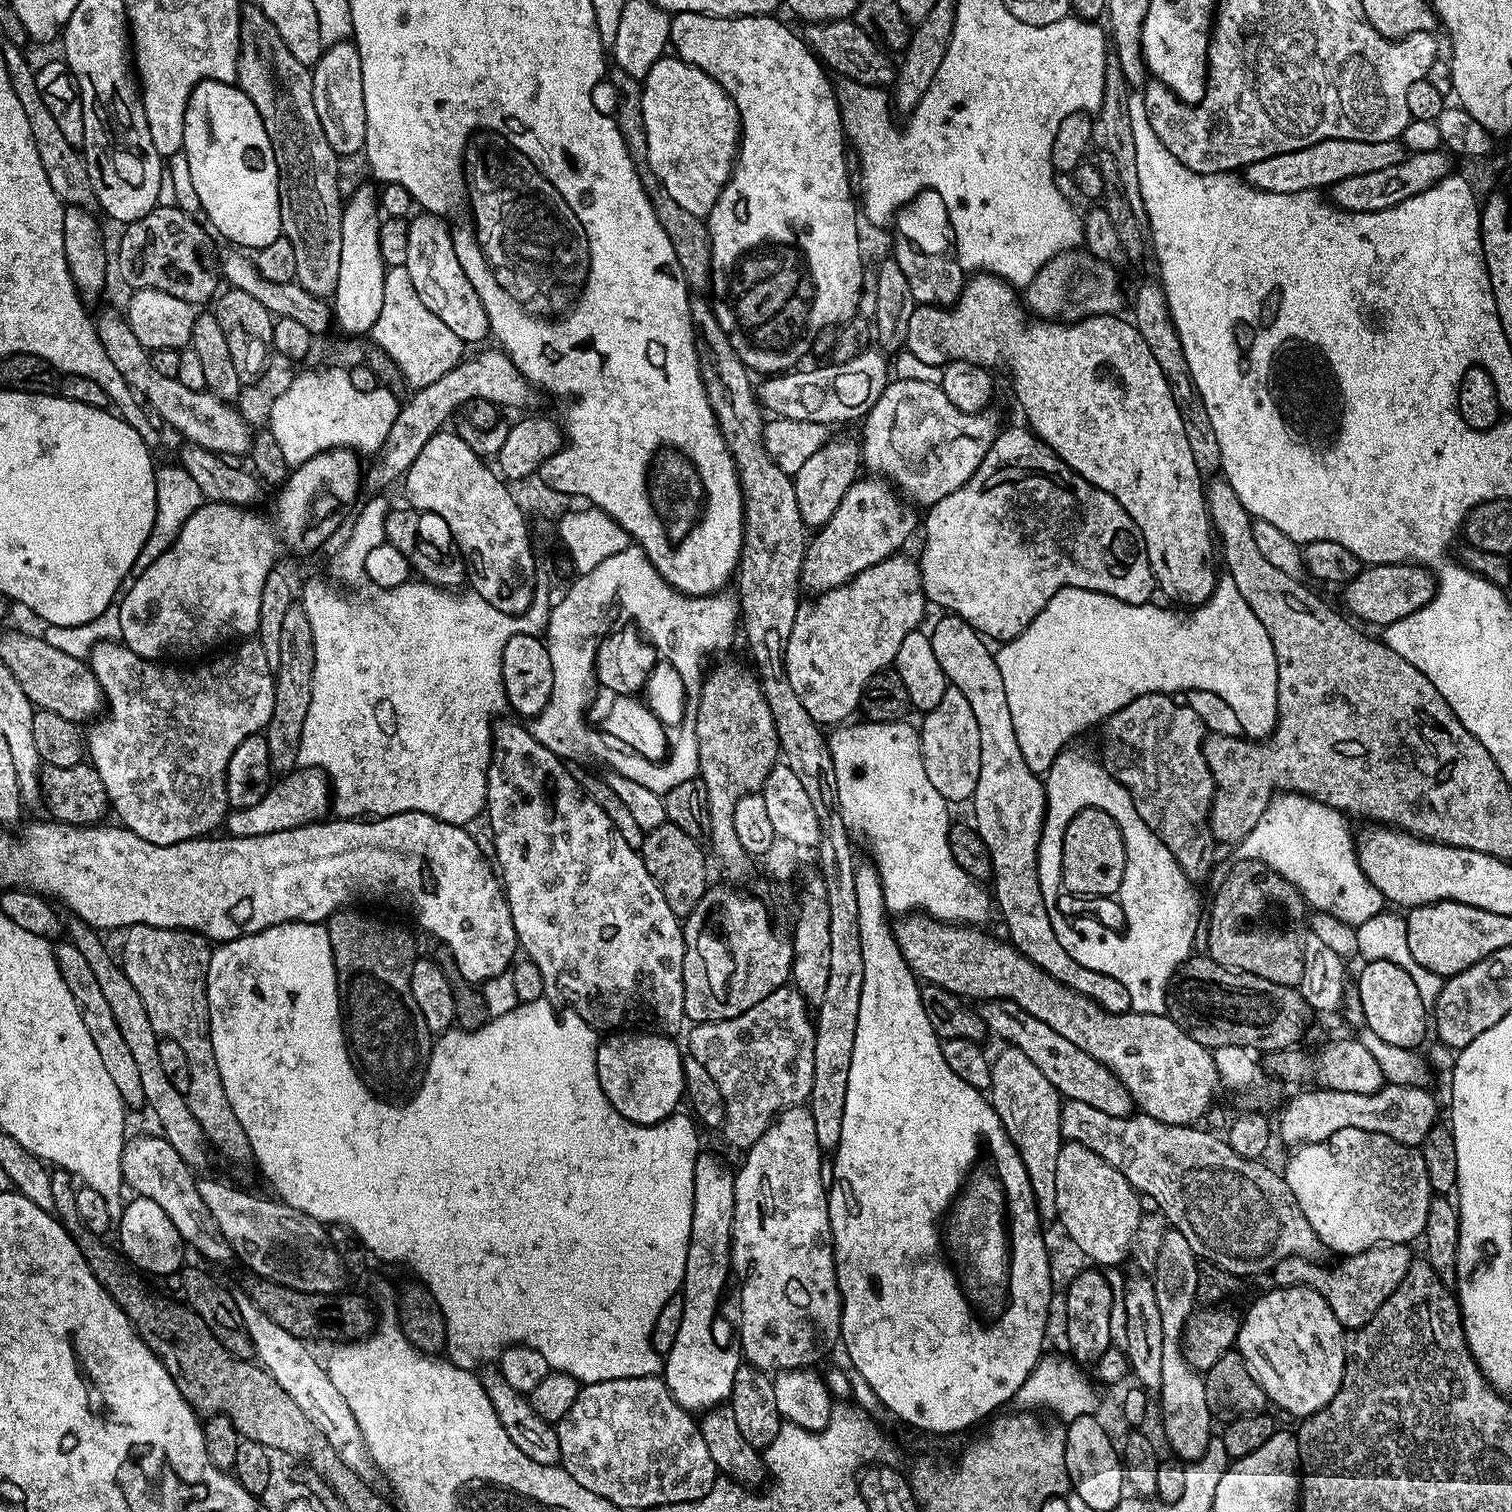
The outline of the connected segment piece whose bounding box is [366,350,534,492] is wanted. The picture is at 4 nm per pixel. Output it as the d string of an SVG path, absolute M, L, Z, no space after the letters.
M502 350L496 352L480 352L477 356L469 355L460 361L458 367L442 374L438 382L430 382L430 386L415 389L408 401L404 400L400 405L400 413L386 435L386 440L381 445L377 459L366 468L366 484L374 491L380 492L388 488L392 483L399 481L404 473L418 458L422 446L435 432L441 431L444 424L451 416L452 411L459 409L467 400L482 398L486 402L495 404L501 409L520 408L532 400L533 385L514 366L511 358Z

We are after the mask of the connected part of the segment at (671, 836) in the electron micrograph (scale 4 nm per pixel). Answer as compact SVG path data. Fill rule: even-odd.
M665 823L646 833L644 845L639 848L639 853L644 859L646 870L658 882L658 890L662 890L662 898L666 898L666 906L674 910L674 914L681 918L687 918L702 902L702 894L710 886L708 880L708 864L704 861L704 852L701 841L690 838L686 830L678 830L678 826Z

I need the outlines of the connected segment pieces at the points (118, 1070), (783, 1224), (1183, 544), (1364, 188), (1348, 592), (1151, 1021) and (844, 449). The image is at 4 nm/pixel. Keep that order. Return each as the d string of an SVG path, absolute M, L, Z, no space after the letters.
M67 942L60 943L55 945L54 951L58 970L62 974L62 982L66 982L66 990L70 990L70 994L74 994L74 1002L78 1002L82 1022L86 1022L86 1030L90 1030L90 1038L94 1038L94 1046L98 1046L98 1055L102 1058L102 1066L106 1066L106 1074L110 1074L114 1086L118 1086L118 1094L129 1109L140 1107L143 1109L146 1103L142 1074L138 1074L134 1054L130 1054L130 1046L126 1046L126 1038L122 1038L118 1030L118 1022L114 1022L114 1010L110 1010L106 997L98 986L98 978L94 978L94 970L90 970L90 965L86 962L85 956L79 952L78 946Z
M797 1106L794 1108L785 1108L779 1116L773 1119L772 1125L766 1130L766 1134L762 1134L762 1138L758 1138L758 1142L754 1142L754 1146L747 1149L744 1160L744 1165L741 1166L740 1172L735 1173L736 1185L734 1186L734 1226L732 1227L732 1266L734 1276L740 1279L740 1344L742 1356L747 1363L752 1367L760 1369L762 1372L769 1374L775 1373L777 1370L785 1368L812 1368L816 1363L831 1350L832 1347L837 1347L840 1340L840 1291L836 1285L836 1259L832 1253L832 1223L830 1222L830 1214L828 1213L828 1194L826 1191L826 1172L820 1169L820 1156L822 1157L822 1149L818 1146L818 1134L814 1131L814 1118L812 1112L806 1106Z
M989 272L973 275L967 281L962 294L956 299L951 308L936 308L932 304L922 304L916 307L914 314L910 314L910 334L906 351L914 354L922 361L945 365L950 362L974 362L978 366L989 370L1004 367L1012 371L1012 388L1016 391L1016 400L1024 411L1027 427L1035 432L1045 444L1048 444L1066 466L1070 466L1086 482L1106 490L1130 514L1130 518L1138 526L1138 530L1144 539L1146 554L1150 558L1152 573L1156 575L1157 585L1169 595L1172 602L1180 606L1195 606L1204 604L1215 592L1218 581L1218 560L1212 557L1214 554L1214 527L1208 515L1208 502L1206 499L1206 484L1202 474L1194 462L1194 454L1190 450L1190 442L1186 442L1186 430L1182 430L1182 414L1178 414L1178 406L1170 394L1170 386L1166 382L1166 374L1162 374L1162 366L1154 354L1150 354L1150 346L1142 338L1142 334L1136 329L1131 319L1120 320L1119 315L1114 316L1087 316L1085 320L1074 320L1071 322L1057 322L1056 320L1042 320L1030 318L1025 305L1016 297L1017 289L1009 284L1007 280L992 276Z
M1444 150L1413 152L1405 155L1402 162L1386 166L1386 170L1374 170L1371 174L1354 174L1354 178L1342 178L1342 182L1333 184L1330 189L1331 203L1347 212L1377 212L1390 206L1398 206L1398 202L1406 202L1406 198L1414 198L1414 194L1422 194L1430 190L1430 186L1442 182L1442 178L1446 178L1453 171L1451 158L1453 159Z
M1415 562L1374 564L1361 567L1359 574L1351 582L1343 585L1342 592L1345 604L1343 607L1357 621L1365 620L1360 621L1365 625L1387 626L1414 615L1418 610L1422 610L1422 606L1429 604L1433 594L1436 593L1436 577L1429 569Z
M904 914L897 920L900 921L895 921L894 924L896 941L900 944L904 960L921 981L937 984L938 987L972 1002L1009 1000L1022 1010L1026 1010L1026 1014L1034 1014L1038 1022L1046 1022L1050 1030L1062 1034L1062 1038L1074 1042L1078 1050L1086 1050L1090 1058L1102 1062L1102 1066L1109 1068L1122 1082L1122 1086L1126 1086L1126 1090L1132 1096L1133 1105L1143 1115L1163 1124L1192 1126L1211 1106L1212 1099L1216 1096L1216 1088L1221 1087L1220 1075L1212 1052L1194 1042L1194 1038L1190 1038L1190 1034L1184 1031L1171 1015L1142 1014L1131 1010L1108 1012L1101 1004L1094 1003L1090 998L1078 994L1073 988L1050 978L1046 970L1030 962L1030 958L1023 956L1017 948L1012 947L1011 943L1003 939L995 940L990 933L984 932L988 930L962 924L945 924L942 920L923 914Z
M829 439L827 444L818 450L818 454L813 454L802 465L802 470L798 470L794 477L796 485L796 497L798 498L798 510L802 514L802 522L805 529L819 530L823 524L830 522L834 510L842 502L846 490L855 484L858 473L862 468L862 448L859 443L852 440Z

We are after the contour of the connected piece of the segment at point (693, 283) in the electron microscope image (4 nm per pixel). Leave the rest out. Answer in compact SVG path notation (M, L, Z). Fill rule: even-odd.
M617 67L611 69L610 80L611 76L612 84L616 87L617 94L620 95L616 100L614 119L622 134L622 142L626 142L626 150L634 162L636 173L646 190L646 194L654 206L654 214L658 218L658 222L662 222L662 230L666 230L666 238L670 238L670 242L674 246L674 254L680 263L684 281L688 283L689 289L707 289L712 270L712 248L708 244L708 226L705 217L690 214L690 210L678 206L678 202L674 202L674 198L670 198L670 194L666 194L666 186L662 186L658 174L654 174L654 170L650 166L648 147L646 146L646 122L642 118L644 89L641 81L635 80L630 74L626 74L626 70Z

